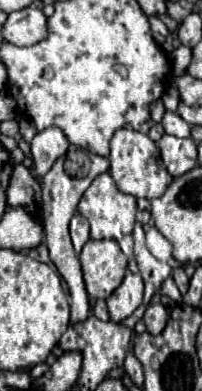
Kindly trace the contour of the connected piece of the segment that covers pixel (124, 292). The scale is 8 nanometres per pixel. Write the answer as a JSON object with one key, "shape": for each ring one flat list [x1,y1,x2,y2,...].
{"shape":[[126,272,122,284,108,298,110,320,122,322,124,318,128,318,142,304,142,296,144,296,144,280,140,278,140,274]]}

